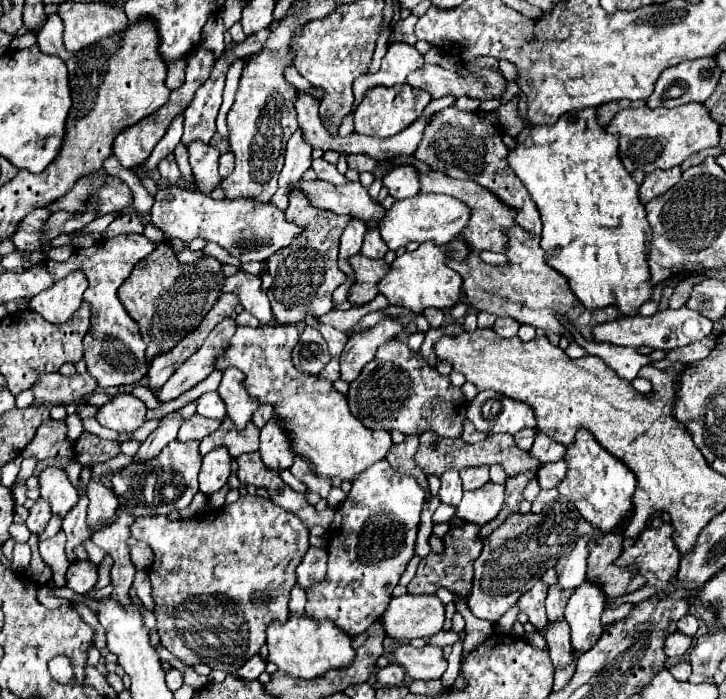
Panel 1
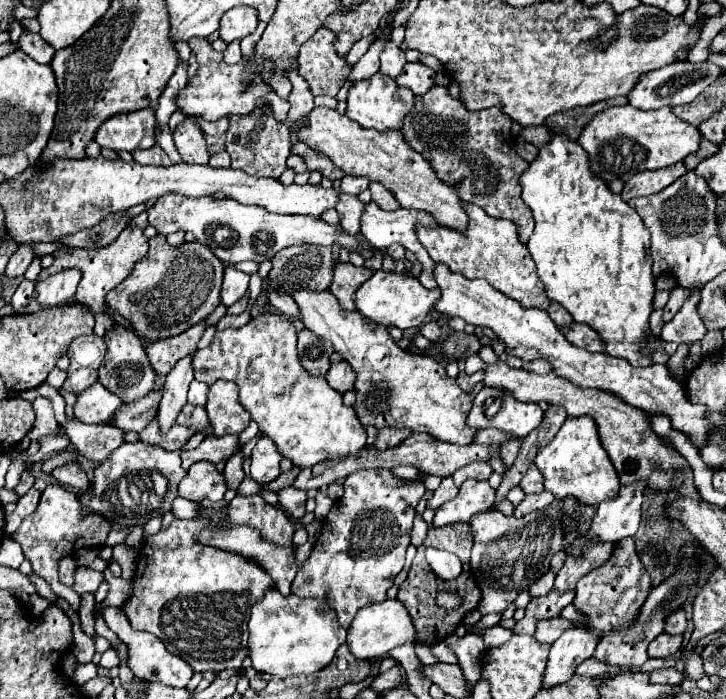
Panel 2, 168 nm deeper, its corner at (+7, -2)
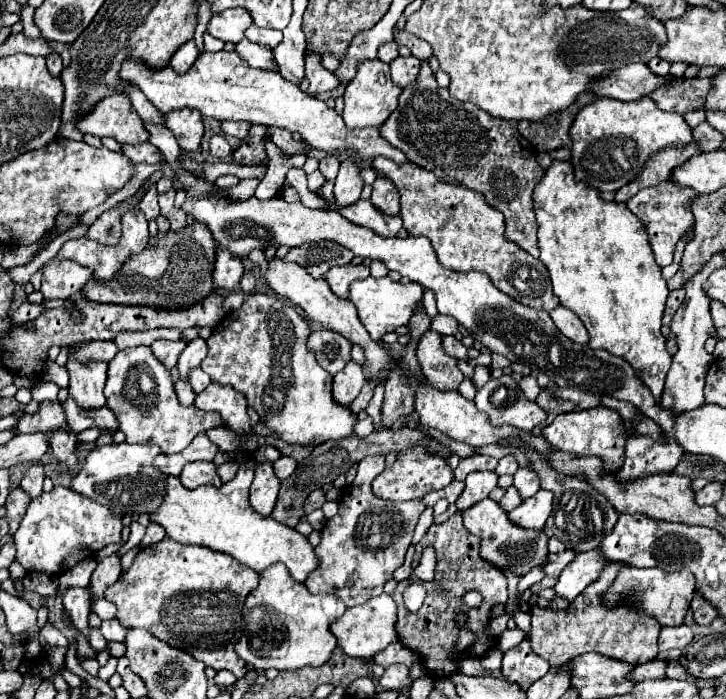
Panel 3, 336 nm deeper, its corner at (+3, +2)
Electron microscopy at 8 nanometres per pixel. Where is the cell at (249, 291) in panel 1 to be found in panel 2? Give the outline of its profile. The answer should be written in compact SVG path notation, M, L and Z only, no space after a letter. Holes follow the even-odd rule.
M234 265L224 267L224 283L222 283L222 303L226 307L234 305L248 291L250 275L238 271Z

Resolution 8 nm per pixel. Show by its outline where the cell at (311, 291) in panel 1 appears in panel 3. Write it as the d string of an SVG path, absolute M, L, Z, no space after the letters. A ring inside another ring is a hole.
M320 241L320 243L304 243L300 247L294 247L288 251L284 261L294 261L302 265L314 279L324 279L328 269L336 265L346 265L352 261L352 251L340 247L332 241Z

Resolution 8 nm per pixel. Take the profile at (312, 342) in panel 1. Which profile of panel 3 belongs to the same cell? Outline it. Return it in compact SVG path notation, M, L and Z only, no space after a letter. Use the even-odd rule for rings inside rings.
M320 329L320 331L310 333L308 349L316 355L316 361L328 373L334 375L350 361L352 345L342 335L336 335L334 331L328 331L328 329Z

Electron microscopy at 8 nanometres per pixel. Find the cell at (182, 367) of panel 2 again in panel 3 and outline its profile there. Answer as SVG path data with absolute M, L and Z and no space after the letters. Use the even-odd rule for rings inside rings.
M196 337L194 341L190 341L188 345L186 345L186 349L182 351L182 355L180 355L180 359L178 359L178 375L180 375L180 379L182 381L186 381L188 379L188 373L192 371L192 369L196 369L196 367L200 367L200 363L204 361L204 357L206 357L206 341L202 339L202 337Z

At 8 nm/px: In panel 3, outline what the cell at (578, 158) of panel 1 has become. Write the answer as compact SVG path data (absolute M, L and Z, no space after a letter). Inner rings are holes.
M552 161L552 165L544 171L542 179L538 181L536 189L534 189L534 213L536 213L536 221L538 221L538 247L540 247L540 261L546 265L548 273L550 273L550 281L552 281L552 289L554 289L554 295L560 299L560 305L568 307L570 311L574 311L580 321L584 323L584 327L588 329L588 335L590 335L590 347L592 349L606 349L610 351L612 355L618 355L622 359L626 359L644 379L644 383L650 387L652 395L660 401L660 395L662 395L662 387L664 387L664 379L666 379L666 373L670 369L670 363L672 363L672 355L666 351L666 339L664 335L660 333L660 321L662 321L662 313L664 313L664 303L666 303L666 297L668 297L668 287L666 287L666 281L662 279L662 273L660 273L660 267L656 265L654 261L654 251L652 251L652 245L650 245L650 239L648 239L648 231L644 227L644 223L640 223L640 219L636 219L636 215L628 209L626 203L616 203L616 201L604 201L600 197L600 191L590 187L588 183L584 181L578 181L574 179L574 167L572 167L572 161Z

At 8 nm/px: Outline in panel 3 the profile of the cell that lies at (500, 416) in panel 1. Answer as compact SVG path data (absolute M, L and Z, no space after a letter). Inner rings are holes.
M510 375L490 379L474 399L478 411L490 417L492 425L512 425L530 433L546 419L546 411L524 397L518 383Z

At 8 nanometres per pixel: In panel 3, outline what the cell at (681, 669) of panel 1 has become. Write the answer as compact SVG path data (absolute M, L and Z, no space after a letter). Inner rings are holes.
M652 659L648 663L636 665L634 671L630 673L630 679L636 681L636 683L646 681L646 679L664 679L666 677L666 667L668 667L668 663L664 659Z

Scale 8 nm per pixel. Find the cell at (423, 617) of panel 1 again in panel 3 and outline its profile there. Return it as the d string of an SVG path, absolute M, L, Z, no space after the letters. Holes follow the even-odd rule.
M382 593L378 597L368 599L368 603L362 603L360 607L348 609L340 619L336 619L336 623L332 623L332 633L336 635L338 645L344 649L344 653L370 661L376 653L400 641L394 625L396 625L396 603L388 593Z

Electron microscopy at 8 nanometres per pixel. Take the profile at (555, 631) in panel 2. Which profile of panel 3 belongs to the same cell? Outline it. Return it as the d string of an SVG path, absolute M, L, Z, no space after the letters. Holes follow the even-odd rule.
M608 563L602 569L600 577L594 583L590 583L566 610L554 611L532 607L530 609L532 649L540 657L544 657L550 665L564 665L566 661L572 661L576 655L582 655L586 651L596 651L600 655L628 661L632 665L652 661L658 653L656 639L660 633L660 623L652 615L644 615L642 611L628 607L628 605L606 607L600 597L604 587L612 587L612 583L614 583L612 579L616 579L616 575L620 573L622 567L626 567L626 565L624 563Z

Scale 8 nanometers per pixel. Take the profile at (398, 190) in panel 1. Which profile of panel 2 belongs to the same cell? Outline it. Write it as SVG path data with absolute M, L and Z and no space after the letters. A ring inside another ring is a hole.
M370 183L370 191L372 191L372 201L376 201L382 209L394 211L400 207L400 203L396 203L396 197L386 187L382 187L380 183Z

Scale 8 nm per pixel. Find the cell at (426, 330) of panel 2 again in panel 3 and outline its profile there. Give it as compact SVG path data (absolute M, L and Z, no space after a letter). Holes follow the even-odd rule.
M442 335L442 345L444 345L444 351L450 355L450 357L456 357L456 359L468 359L468 351L466 347L462 345L462 341L458 341L456 337L452 335Z

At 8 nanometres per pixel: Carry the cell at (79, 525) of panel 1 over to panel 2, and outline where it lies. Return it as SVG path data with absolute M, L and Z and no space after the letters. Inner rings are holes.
M64 557L60 561L60 583L72 587L74 583L74 571L76 571L76 563L72 557Z

